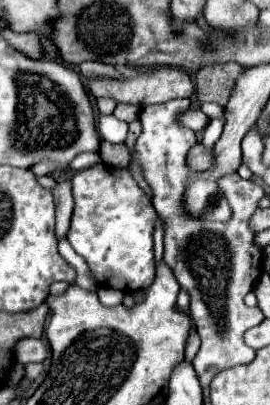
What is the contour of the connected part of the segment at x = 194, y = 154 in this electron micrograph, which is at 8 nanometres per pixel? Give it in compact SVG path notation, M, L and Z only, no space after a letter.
M196 143L190 149L190 165L196 171L208 171L208 169L212 169L214 167L214 153L212 153L212 149L204 147L202 143Z

